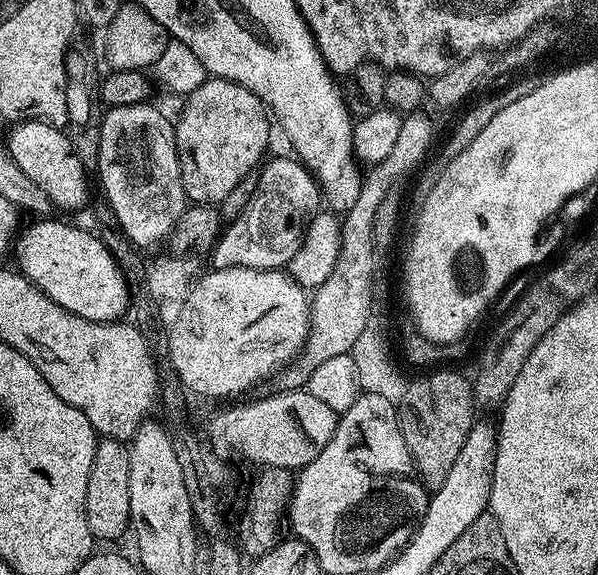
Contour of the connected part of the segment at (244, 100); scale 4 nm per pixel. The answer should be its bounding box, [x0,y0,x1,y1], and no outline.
[174,77,271,205]

